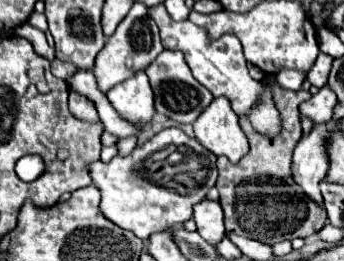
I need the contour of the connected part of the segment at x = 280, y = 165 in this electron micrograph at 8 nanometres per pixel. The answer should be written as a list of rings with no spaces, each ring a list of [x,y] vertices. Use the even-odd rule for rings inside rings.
[[[274,87],[274,99],[278,111],[282,113],[282,133],[274,139],[254,133],[254,129],[250,129],[250,123],[246,119],[240,119],[240,127],[246,133],[250,143],[248,155],[238,165],[230,163],[228,159],[218,159],[216,163],[220,173],[216,181],[216,189],[220,191],[220,205],[226,217],[226,233],[246,235],[262,243],[274,245],[284,239],[292,241],[294,237],[314,235],[326,223],[326,211],[314,205],[314,201],[310,201],[302,193],[302,189],[298,189],[290,173],[292,151],[296,147],[298,137],[302,135],[298,105],[302,101],[308,101],[310,97],[312,95],[306,89],[290,91],[290,89]],[[244,227],[254,227],[254,233]]]

